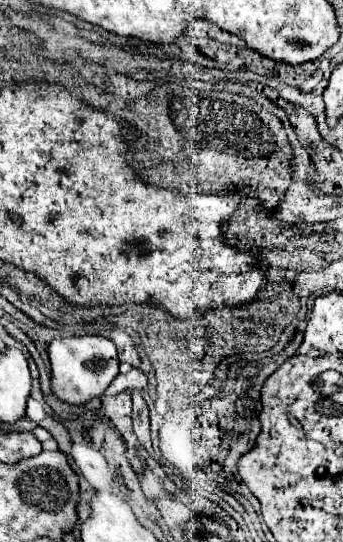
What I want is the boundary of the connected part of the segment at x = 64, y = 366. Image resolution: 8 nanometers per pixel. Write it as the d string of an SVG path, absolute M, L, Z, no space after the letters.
M99 335L53 339L49 345L49 359L51 359L51 389L61 401L69 405L83 405L99 397L119 373L115 343Z

